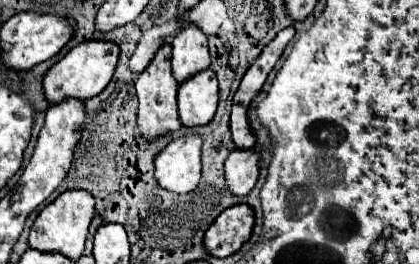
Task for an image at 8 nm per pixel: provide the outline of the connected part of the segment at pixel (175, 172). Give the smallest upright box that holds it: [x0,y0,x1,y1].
[156,135,200,193]

